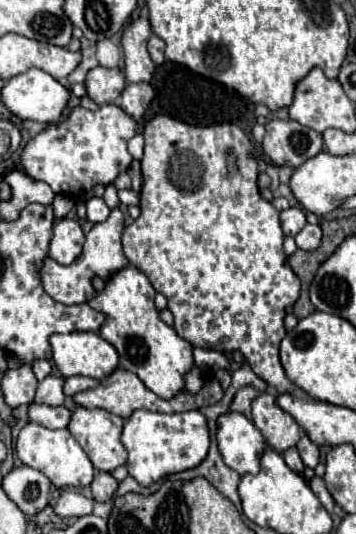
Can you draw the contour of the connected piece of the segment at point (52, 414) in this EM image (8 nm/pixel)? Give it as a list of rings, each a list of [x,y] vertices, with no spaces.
[[[31,403],[29,405],[29,419],[37,425],[49,427],[49,429],[61,429],[67,427],[71,419],[71,411],[67,407],[51,407],[51,405],[39,405]]]

